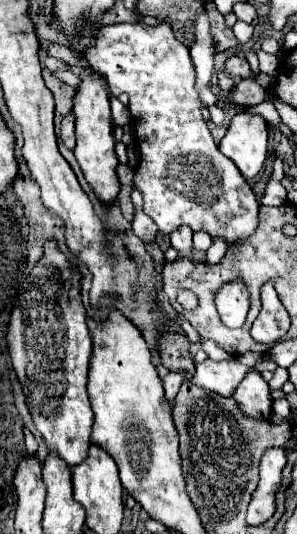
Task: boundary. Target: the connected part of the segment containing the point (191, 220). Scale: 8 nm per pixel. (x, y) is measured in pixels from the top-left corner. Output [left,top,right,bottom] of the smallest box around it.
[86,23,260,247]

